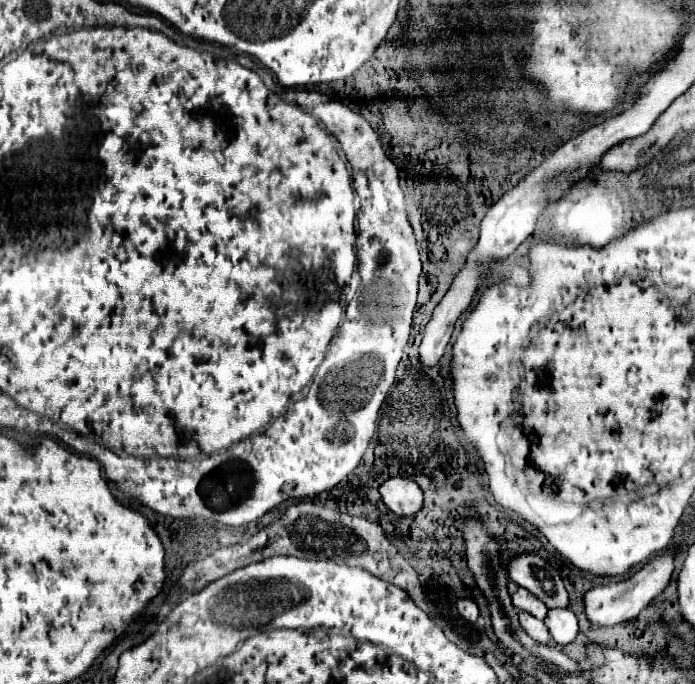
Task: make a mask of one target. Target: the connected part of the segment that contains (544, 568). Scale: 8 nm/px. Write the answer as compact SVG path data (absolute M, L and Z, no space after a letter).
M537 553L513 555L507 563L509 579L537 595L549 609L569 607L569 597L559 571Z

